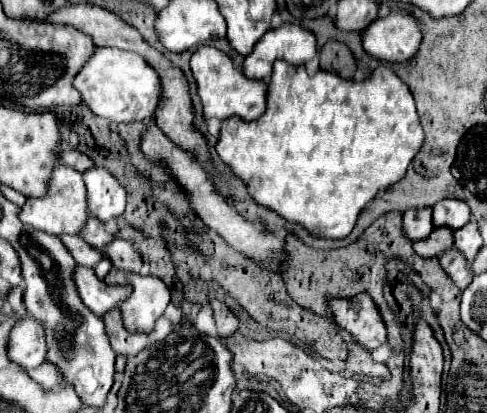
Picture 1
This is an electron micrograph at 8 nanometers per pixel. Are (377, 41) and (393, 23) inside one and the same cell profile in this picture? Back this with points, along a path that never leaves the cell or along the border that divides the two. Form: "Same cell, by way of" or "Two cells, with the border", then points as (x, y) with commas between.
Same cell, by way of (380, 28)

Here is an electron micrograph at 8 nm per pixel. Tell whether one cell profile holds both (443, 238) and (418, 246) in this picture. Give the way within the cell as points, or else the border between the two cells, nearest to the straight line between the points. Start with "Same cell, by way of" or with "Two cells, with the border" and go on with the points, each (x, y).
Same cell, by way of (436, 246)

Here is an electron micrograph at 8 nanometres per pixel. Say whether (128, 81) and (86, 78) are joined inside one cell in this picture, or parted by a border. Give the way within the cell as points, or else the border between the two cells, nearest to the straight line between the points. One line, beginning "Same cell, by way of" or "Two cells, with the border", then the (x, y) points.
Same cell, by way of (107, 74)

